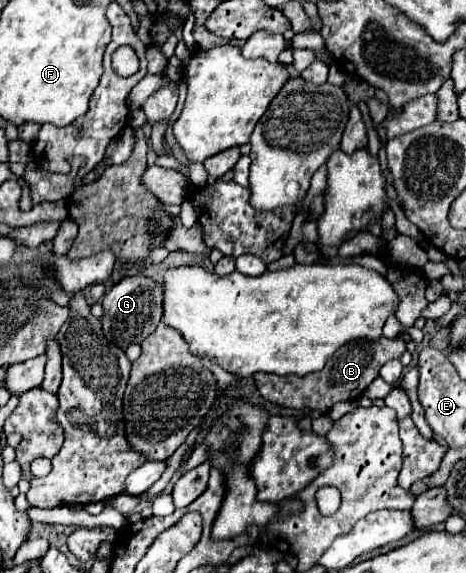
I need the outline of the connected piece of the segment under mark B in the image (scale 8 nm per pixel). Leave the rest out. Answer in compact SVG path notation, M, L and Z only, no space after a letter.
M382 337L378 343L360 339L360 341L348 343L342 349L338 349L322 371L310 373L304 377L298 377L298 375L282 377L282 375L274 375L274 373L256 373L254 377L256 377L260 395L272 403L292 407L292 409L312 407L322 413L328 413L328 409L338 401L358 399L364 393L364 389L378 377L380 367L384 363L388 363L390 359L400 359L400 355L404 351L406 351L406 341L402 337L392 337L392 339Z

